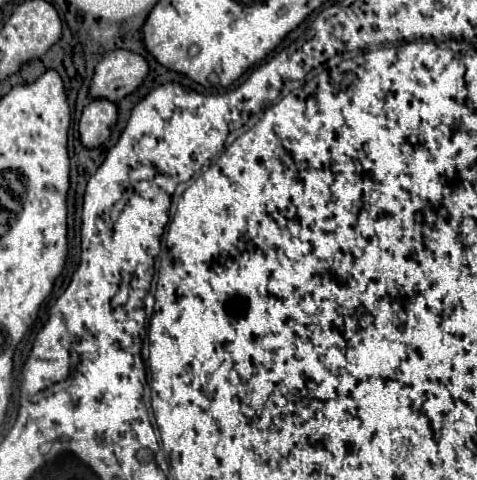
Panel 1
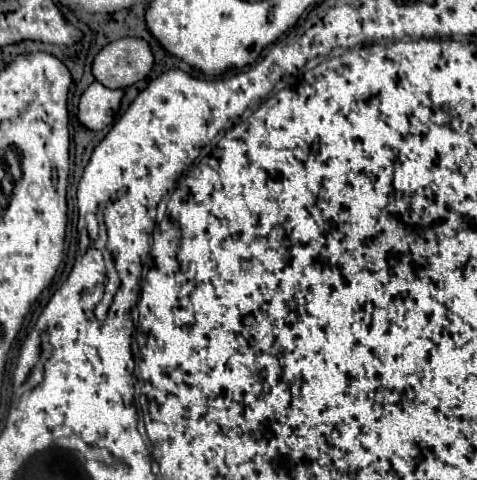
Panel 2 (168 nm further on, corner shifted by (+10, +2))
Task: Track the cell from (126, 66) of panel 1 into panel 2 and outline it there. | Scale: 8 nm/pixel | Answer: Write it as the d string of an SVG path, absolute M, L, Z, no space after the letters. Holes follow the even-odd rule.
M123 37L105 45L93 59L93 77L109 89L141 81L153 67L153 53L143 39Z

